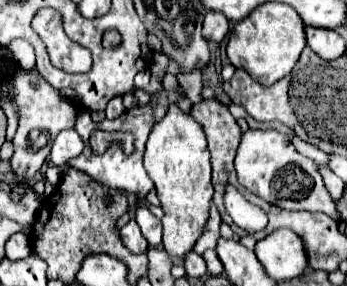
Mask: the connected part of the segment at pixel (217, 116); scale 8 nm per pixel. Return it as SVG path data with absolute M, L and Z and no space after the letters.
M205 99L197 105L193 105L193 111L191 115L195 117L195 121L199 121L205 129L205 135L207 135L207 143L209 143L209 151L211 151L211 167L212 167L212 183L214 187L213 201L216 204L219 213L221 214L222 221L227 221L232 227L235 233L239 235L244 231L235 226L231 220L231 217L226 213L223 203L224 188L226 183L233 184L233 187L239 189L239 183L237 180L236 171L234 168L234 159L236 156L237 147L239 147L239 141L241 141L241 129L237 127L237 121L235 117L229 113L229 109L219 103L219 101L213 101L213 99Z

